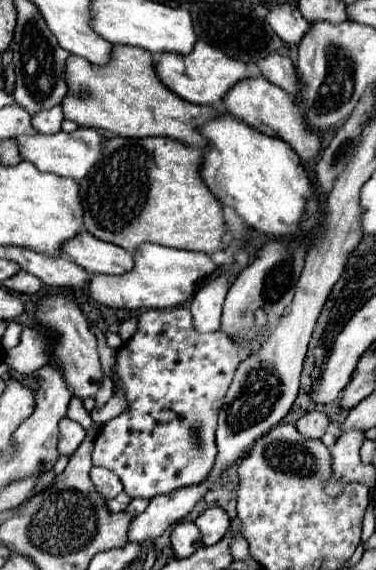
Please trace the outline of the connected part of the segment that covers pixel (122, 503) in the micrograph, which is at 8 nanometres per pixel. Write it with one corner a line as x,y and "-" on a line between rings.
122,492
114,500
106,500
106,508
110,512
122,512
128,506
128,502
130,502
130,496
126,496
126,492

